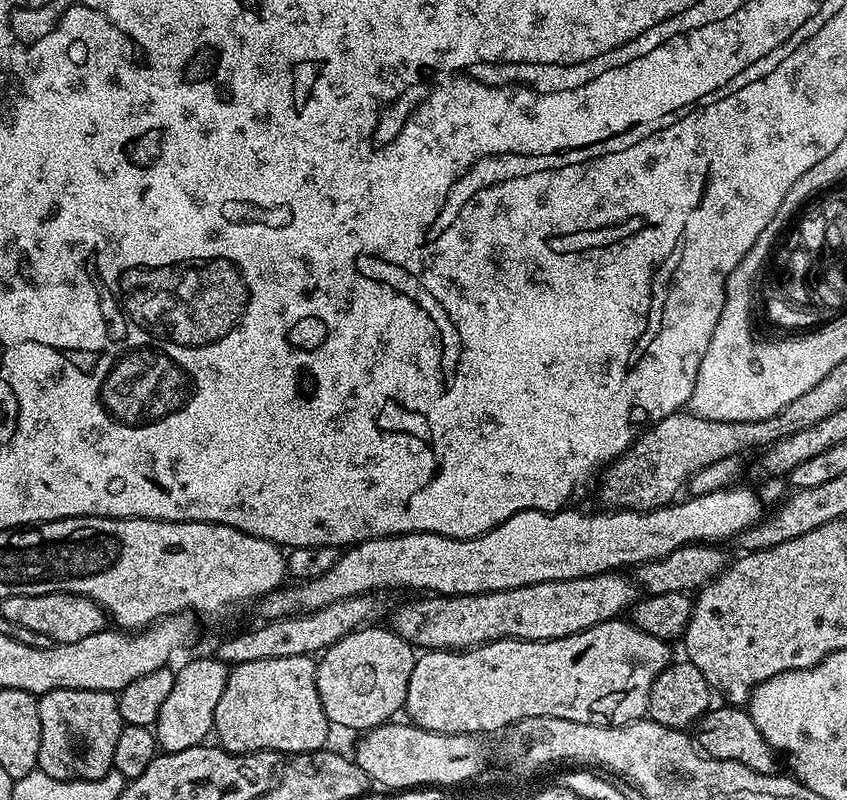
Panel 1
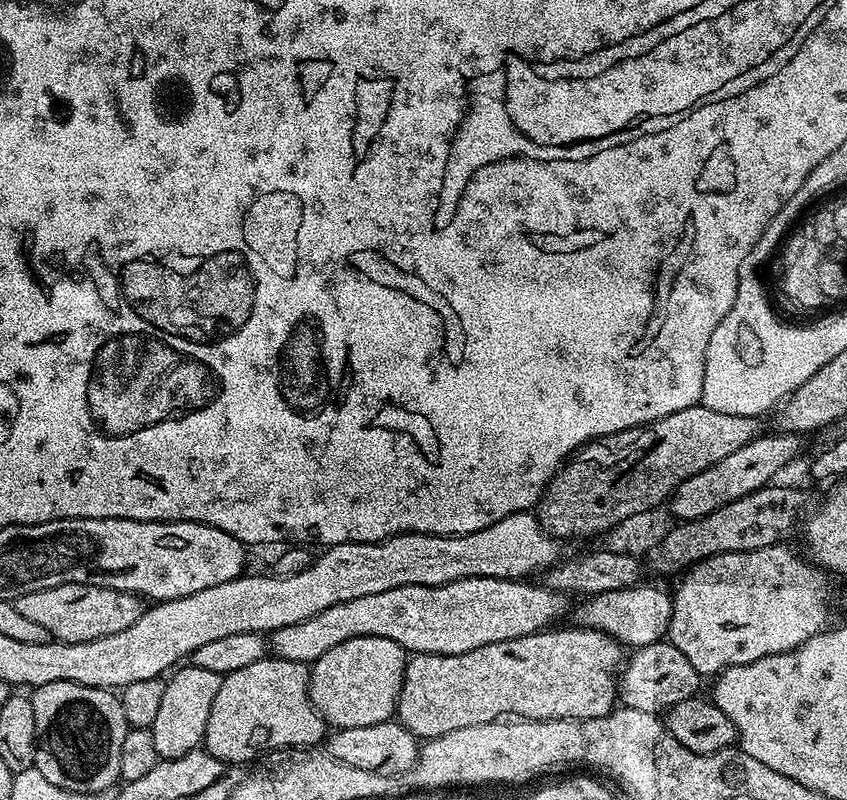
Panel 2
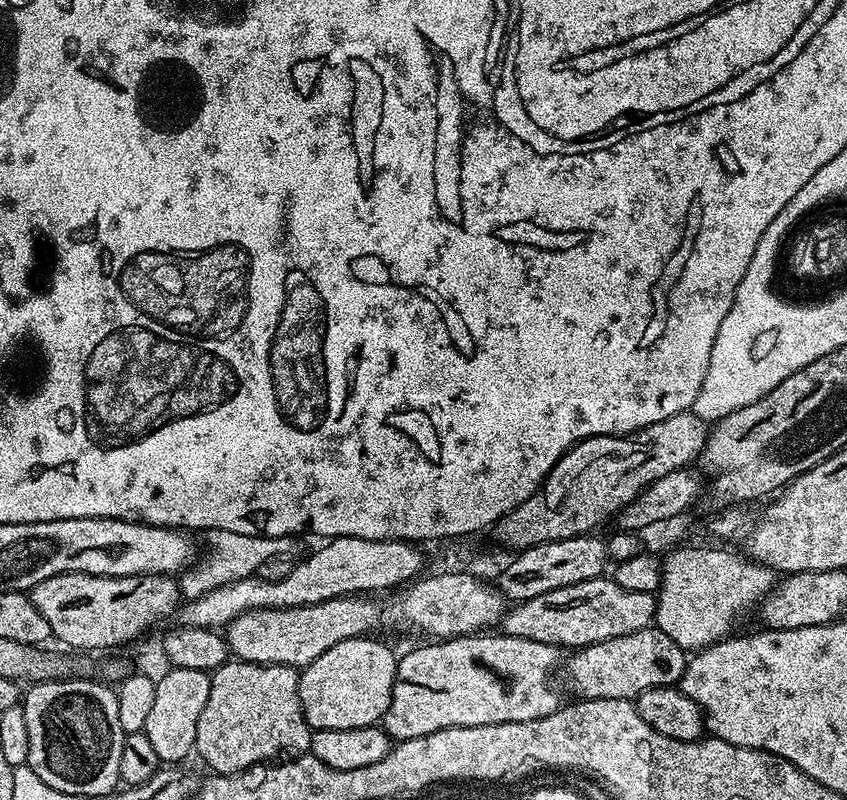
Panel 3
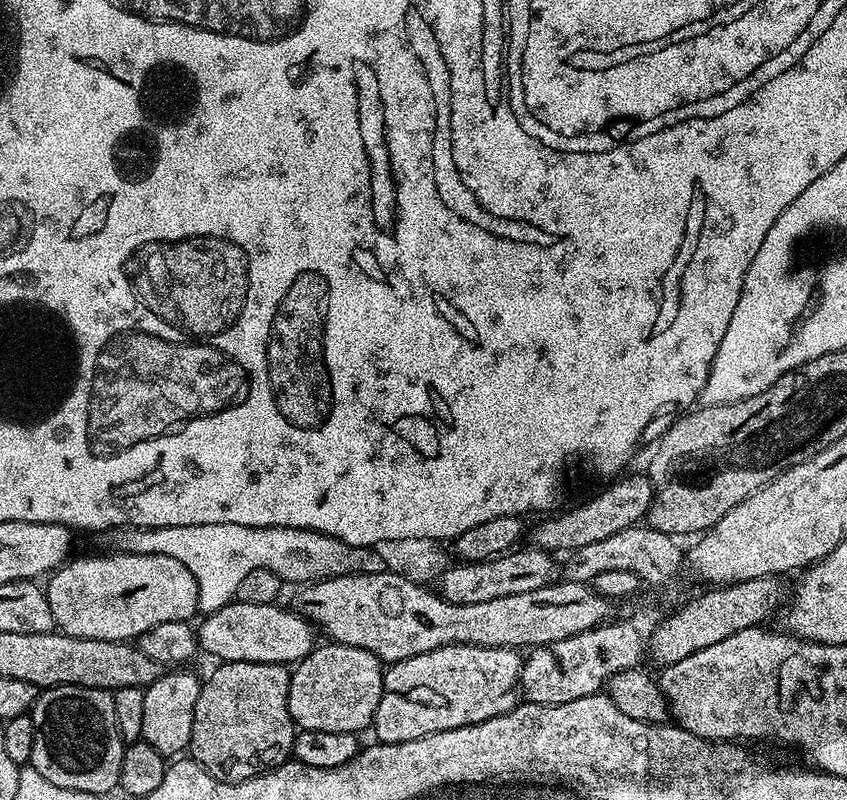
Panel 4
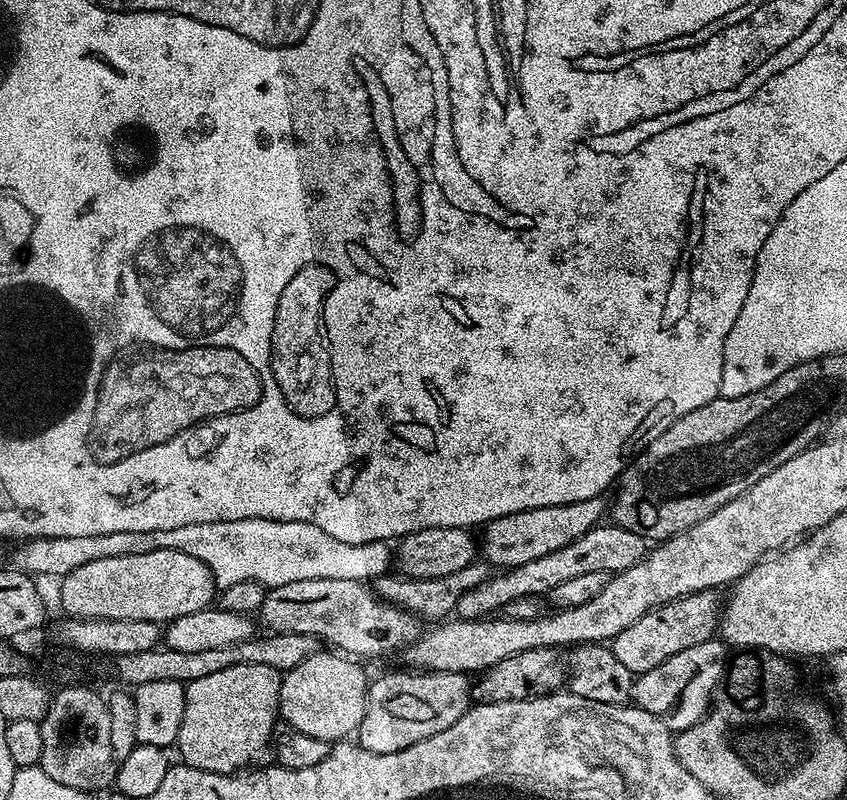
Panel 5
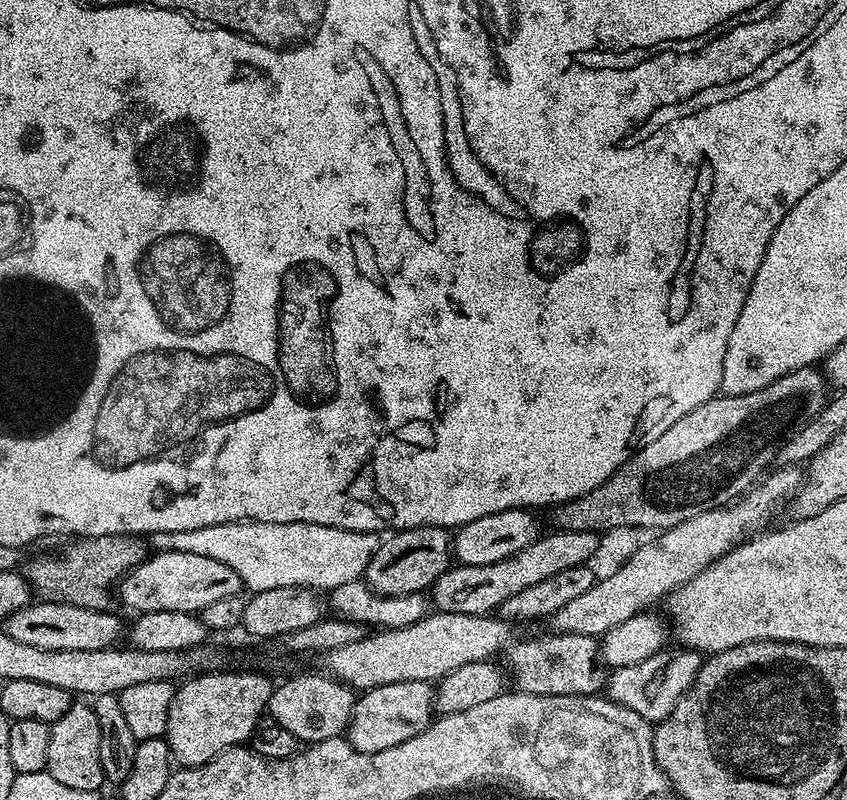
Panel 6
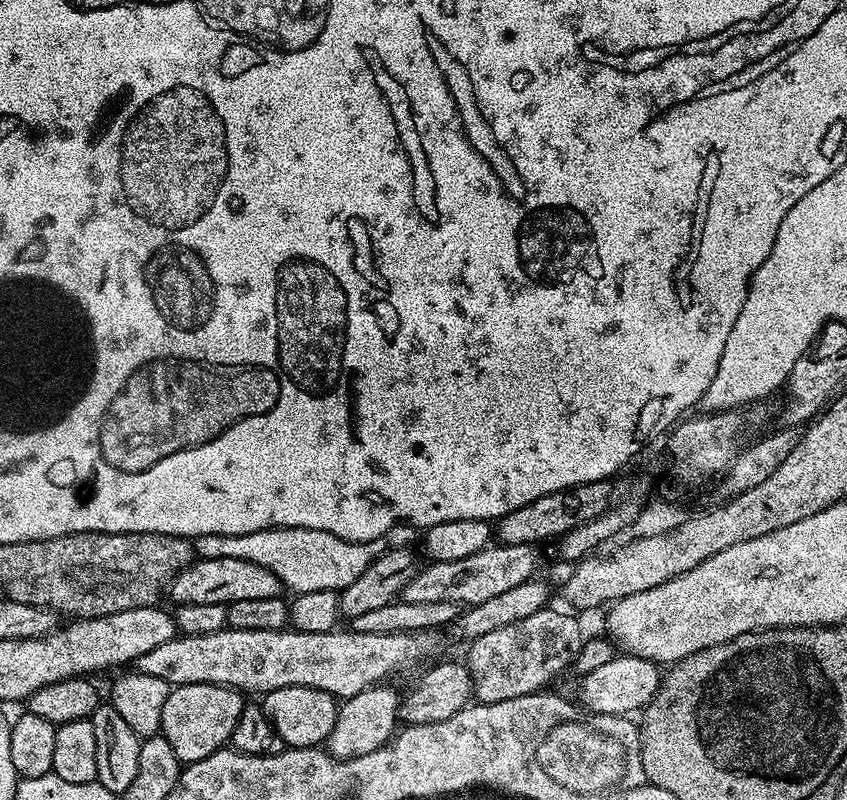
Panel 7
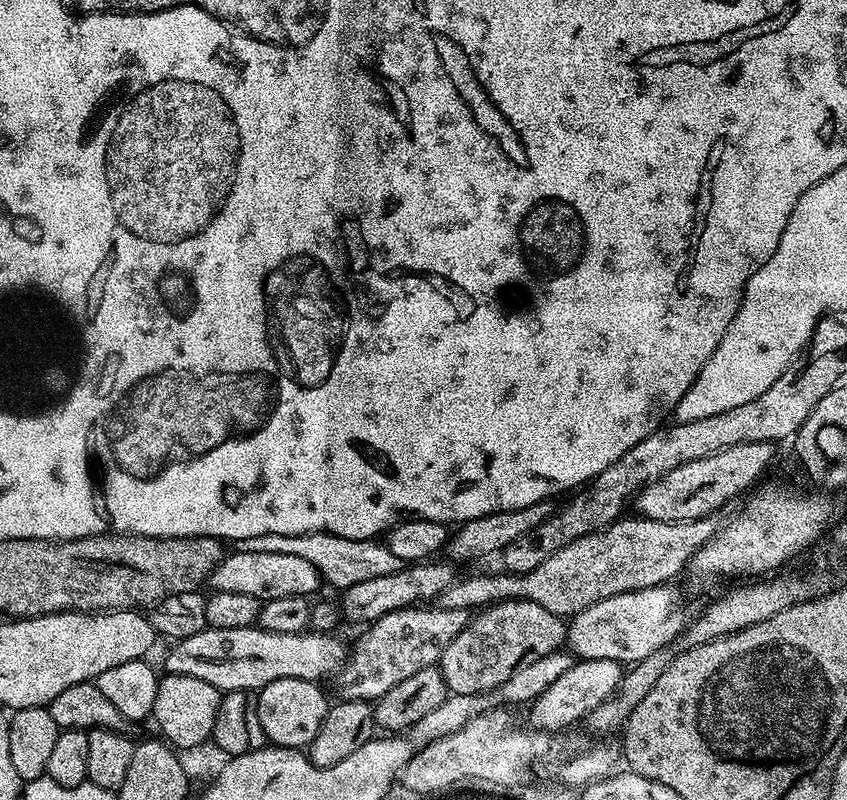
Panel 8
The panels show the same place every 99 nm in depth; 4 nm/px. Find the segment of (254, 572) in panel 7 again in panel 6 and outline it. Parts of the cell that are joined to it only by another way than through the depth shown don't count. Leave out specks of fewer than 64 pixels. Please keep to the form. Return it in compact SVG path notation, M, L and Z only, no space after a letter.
M161 552L149 555L137 568L126 573L118 585L118 596L132 614L154 610L178 610L198 614L210 602L241 595L238 574L224 562L202 558L202 554Z

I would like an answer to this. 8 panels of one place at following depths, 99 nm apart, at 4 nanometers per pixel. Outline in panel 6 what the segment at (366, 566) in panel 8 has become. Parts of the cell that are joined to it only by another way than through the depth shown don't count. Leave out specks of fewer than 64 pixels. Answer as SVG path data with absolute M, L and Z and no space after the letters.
M241 520L202 526L198 530L153 532L150 542L161 552L202 554L202 558L224 562L238 574L241 585L253 593L278 590L278 586L331 590L342 586L342 582L361 579L370 558L376 553L378 536L375 532L351 532L306 522L275 524Z

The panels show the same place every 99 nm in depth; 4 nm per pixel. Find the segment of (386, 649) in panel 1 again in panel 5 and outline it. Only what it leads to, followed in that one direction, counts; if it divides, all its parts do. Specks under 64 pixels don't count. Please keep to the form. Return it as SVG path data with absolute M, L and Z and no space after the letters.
M321 650L306 658L306 662L298 662L298 666L283 673L280 682L279 719L285 724L294 726L294 730L302 730L302 734L310 734L314 738L322 738L329 742L347 741L351 737L348 735L351 732L353 735L359 729L368 701L370 676L367 676L356 664L359 663L355 659L336 650Z

